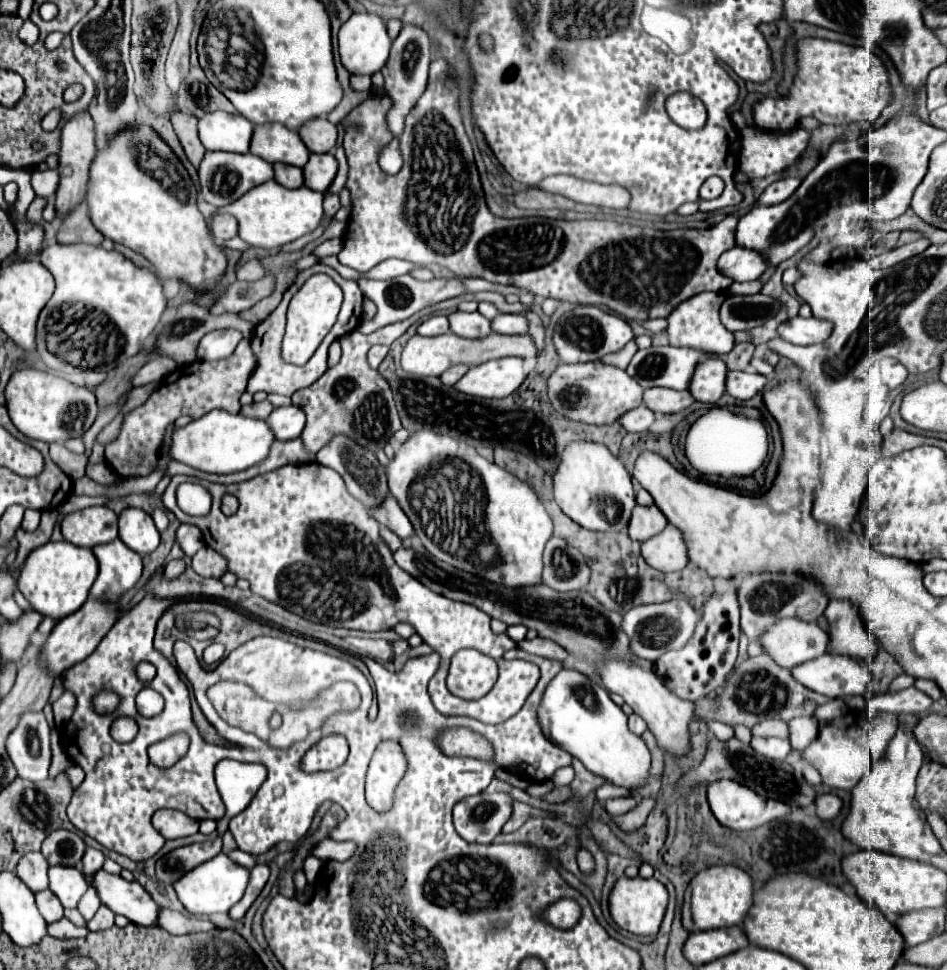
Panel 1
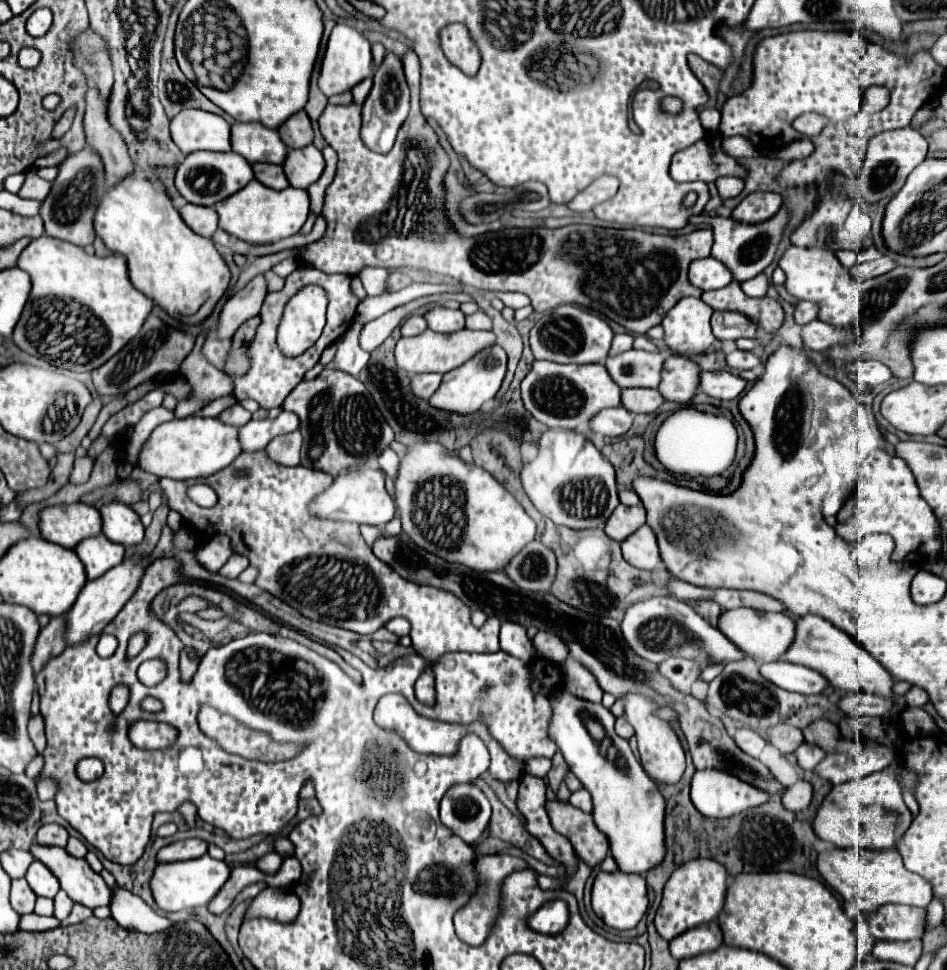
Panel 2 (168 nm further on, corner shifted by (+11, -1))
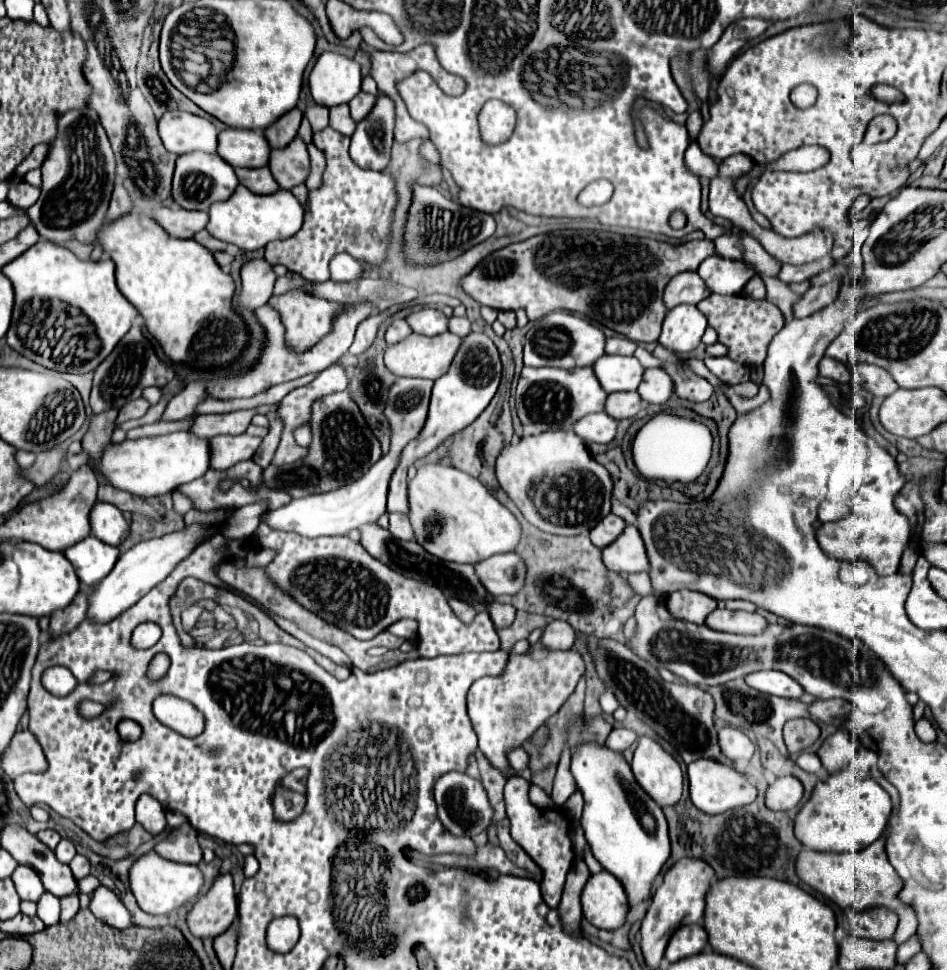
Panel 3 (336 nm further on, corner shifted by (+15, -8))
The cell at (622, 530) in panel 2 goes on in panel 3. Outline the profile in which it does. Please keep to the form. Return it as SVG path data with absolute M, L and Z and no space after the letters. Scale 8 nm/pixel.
M608 514L606 518L602 518L602 520L596 524L596 528L592 528L590 540L592 540L594 546L606 548L608 544L614 542L614 538L618 538L618 536L624 532L626 526L628 526L628 524L626 524L622 518L618 518L616 514Z

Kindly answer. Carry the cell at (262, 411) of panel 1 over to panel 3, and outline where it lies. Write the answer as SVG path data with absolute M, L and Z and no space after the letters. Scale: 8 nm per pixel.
M238 410L228 414L204 414L196 416L194 426L190 428L200 438L214 438L218 434L242 434L246 432L252 416L258 410Z

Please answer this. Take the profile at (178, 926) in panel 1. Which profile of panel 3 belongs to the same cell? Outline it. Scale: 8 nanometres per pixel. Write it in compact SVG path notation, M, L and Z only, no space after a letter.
M98 886L96 892L92 894L90 912L98 920L102 920L108 926L114 926L118 930L124 930L124 928L134 926L134 920L132 920L130 910L126 910L126 906L122 904L122 900L112 890L108 890L106 886Z

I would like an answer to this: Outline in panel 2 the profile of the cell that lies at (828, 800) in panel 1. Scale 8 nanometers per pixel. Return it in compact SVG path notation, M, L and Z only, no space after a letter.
M796 781L794 785L786 787L784 789L784 795L782 795L782 803L784 807L788 807L788 811L802 811L810 805L812 801L812 785L808 781Z

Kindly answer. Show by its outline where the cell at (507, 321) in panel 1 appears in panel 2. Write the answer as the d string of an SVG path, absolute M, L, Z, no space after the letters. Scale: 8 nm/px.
M476 311L472 315L466 315L466 325L468 329L492 329L492 321L488 315L484 315L482 311Z

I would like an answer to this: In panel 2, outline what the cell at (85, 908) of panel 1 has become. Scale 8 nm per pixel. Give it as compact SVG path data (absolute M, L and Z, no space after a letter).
M58 891L54 897L54 917L60 921L66 919L72 911L72 905L74 905L74 901L64 891Z

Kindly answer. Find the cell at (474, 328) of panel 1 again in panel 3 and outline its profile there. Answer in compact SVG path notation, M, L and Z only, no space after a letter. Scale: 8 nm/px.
M436 308L416 310L406 320L416 334L424 334L424 336L438 336L448 330L448 316L444 316L444 312Z

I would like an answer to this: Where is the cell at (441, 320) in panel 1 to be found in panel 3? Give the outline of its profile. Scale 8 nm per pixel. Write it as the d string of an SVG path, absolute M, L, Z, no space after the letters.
M394 320L394 322L388 326L388 330L386 330L386 342L388 342L388 344L396 344L396 342L408 338L410 334L412 334L412 328L408 326L406 320Z

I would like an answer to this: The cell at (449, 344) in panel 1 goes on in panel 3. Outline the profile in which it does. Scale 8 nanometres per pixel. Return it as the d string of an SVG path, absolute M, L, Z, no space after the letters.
M446 332L446 334L438 334L434 338L430 336L420 336L420 334L410 334L408 338L404 338L404 342L398 342L394 346L388 346L386 354L384 354L384 362L386 368L396 374L396 376L408 376L408 378L428 378L428 380L436 380L442 374L448 372L456 350L460 348L462 338Z

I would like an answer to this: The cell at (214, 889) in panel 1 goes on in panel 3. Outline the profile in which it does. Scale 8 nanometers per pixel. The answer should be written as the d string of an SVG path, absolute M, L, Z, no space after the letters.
M154 850L138 858L130 870L130 886L138 900L138 906L148 914L170 914L184 904L192 904L204 886L204 874L192 864L174 864L160 858Z

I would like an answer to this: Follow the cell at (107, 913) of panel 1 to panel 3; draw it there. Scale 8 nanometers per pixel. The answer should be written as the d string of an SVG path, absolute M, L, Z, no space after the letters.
M68 896L68 898L60 898L60 902L62 902L62 922L70 922L80 910L78 898L76 896Z

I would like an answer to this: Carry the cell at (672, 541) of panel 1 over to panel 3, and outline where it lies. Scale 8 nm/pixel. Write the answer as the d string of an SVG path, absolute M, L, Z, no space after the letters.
M628 526L610 546L602 550L604 564L620 574L648 572L648 556L642 542L642 536L636 526Z

